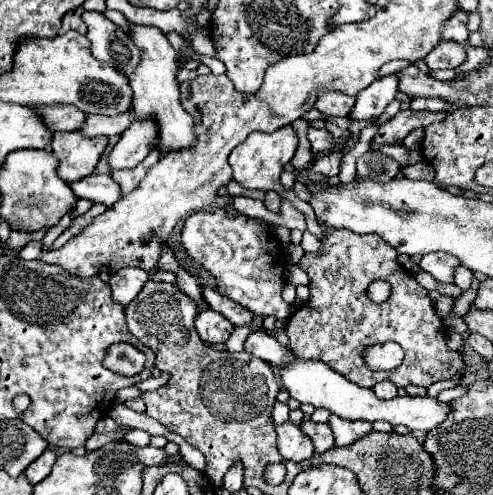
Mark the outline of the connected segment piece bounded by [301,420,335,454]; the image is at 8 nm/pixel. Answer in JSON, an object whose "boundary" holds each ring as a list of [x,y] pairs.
{"boundary":[[[303,422],[301,424],[301,430],[313,440],[315,444],[315,452],[327,452],[329,448],[333,448],[335,444],[335,438],[333,438],[333,432],[329,428],[329,424],[315,424],[315,422]]]}

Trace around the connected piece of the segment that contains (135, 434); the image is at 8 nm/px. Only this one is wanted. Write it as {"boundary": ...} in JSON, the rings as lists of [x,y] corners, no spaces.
{"boundary":[[[129,430],[129,432],[125,434],[125,440],[133,442],[133,444],[137,444],[137,446],[149,446],[149,444],[151,444],[151,436],[149,436],[147,432],[143,432],[143,430]]]}

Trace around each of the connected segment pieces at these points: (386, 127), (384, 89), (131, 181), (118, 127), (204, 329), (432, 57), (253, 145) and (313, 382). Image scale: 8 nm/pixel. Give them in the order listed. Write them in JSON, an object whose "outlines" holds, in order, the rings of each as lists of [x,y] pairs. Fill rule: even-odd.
{"outlines":[[[[401,110],[395,114],[389,122],[385,122],[379,132],[375,134],[373,142],[379,146],[383,144],[393,144],[393,142],[403,142],[403,138],[415,130],[415,128],[427,128],[433,122],[441,122],[447,116],[447,112],[413,112],[413,110]]],[[[397,74],[377,78],[371,86],[367,86],[363,92],[357,94],[357,104],[355,104],[353,112],[349,114],[349,118],[373,120],[373,118],[381,116],[385,106],[395,98],[397,92],[399,92]]],[[[153,148],[153,150],[147,154],[147,158],[145,158],[141,164],[137,164],[133,170],[115,170],[115,172],[113,172],[113,180],[121,186],[121,194],[125,196],[125,194],[129,194],[131,190],[135,190],[137,184],[139,184],[139,180],[147,174],[147,170],[149,170],[159,158],[161,158],[161,154],[157,152],[157,148]]],[[[125,112],[119,114],[115,118],[109,116],[97,116],[97,114],[89,114],[85,120],[85,128],[79,128],[79,132],[85,138],[95,138],[95,136],[115,136],[115,134],[123,134],[133,122],[133,114]]],[[[213,310],[201,312],[195,320],[195,328],[197,328],[197,334],[201,336],[201,340],[207,344],[227,342],[227,338],[233,332],[233,324],[229,324],[229,320],[225,320],[225,316],[221,316]]],[[[439,42],[439,46],[435,46],[425,62],[429,66],[429,72],[435,72],[435,70],[453,70],[457,68],[461,62],[465,60],[465,50],[461,44],[455,44],[455,42]]],[[[283,126],[279,130],[275,130],[273,134],[263,134],[263,132],[253,132],[245,142],[241,142],[231,154],[229,154],[229,164],[233,168],[233,180],[239,182],[245,188],[251,190],[261,190],[261,192],[269,192],[275,190],[279,196],[287,199],[292,205],[300,211],[306,221],[307,230],[309,230],[318,240],[323,239],[324,232],[318,226],[316,216],[309,203],[299,199],[293,189],[283,188],[283,184],[279,182],[279,174],[283,172],[283,166],[293,158],[297,150],[297,134],[291,126]]],[[[293,356],[293,362],[289,366],[279,368],[279,372],[283,378],[283,386],[295,400],[309,402],[315,408],[327,408],[329,412],[333,412],[341,418],[347,418],[347,420],[367,420],[367,422],[385,420],[391,426],[403,424],[409,430],[429,432],[429,430],[437,428],[447,418],[447,412],[451,410],[451,404],[443,404],[433,396],[405,394],[405,396],[395,396],[391,400],[379,400],[369,388],[361,388],[361,386],[349,382],[341,374],[333,372],[327,364],[317,362],[317,360],[303,360],[303,358]]]]}

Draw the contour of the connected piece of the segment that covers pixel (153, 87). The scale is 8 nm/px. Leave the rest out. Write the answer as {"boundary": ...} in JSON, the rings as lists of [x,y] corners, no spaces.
{"boundary":[[[129,24],[129,34],[137,48],[141,50],[141,64],[133,70],[129,76],[131,88],[135,92],[133,98],[133,112],[137,118],[155,118],[159,124],[159,150],[179,150],[189,148],[195,144],[195,132],[193,132],[193,118],[181,108],[179,102],[179,82],[175,78],[177,74],[177,52],[165,38],[165,34],[155,26],[141,26],[141,24]]]}

